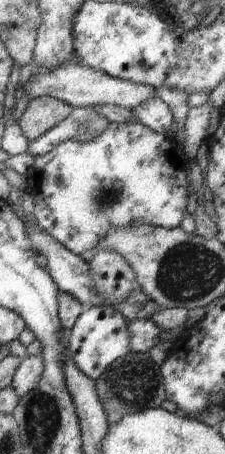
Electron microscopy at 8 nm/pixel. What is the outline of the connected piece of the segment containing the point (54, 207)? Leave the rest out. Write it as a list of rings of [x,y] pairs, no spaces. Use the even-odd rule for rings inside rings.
[[[109,123],[109,127],[91,142],[63,141],[45,155],[38,156],[27,171],[29,193],[35,199],[33,216],[38,225],[74,255],[97,247],[109,229],[151,225],[164,229],[180,227],[185,217],[187,199],[193,191],[187,176],[187,159],[177,153],[176,142],[169,135],[151,131],[141,123]]]

